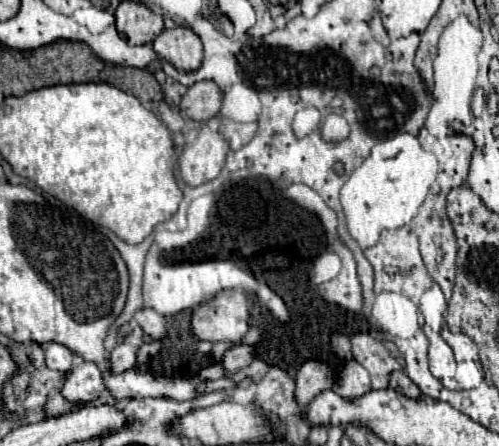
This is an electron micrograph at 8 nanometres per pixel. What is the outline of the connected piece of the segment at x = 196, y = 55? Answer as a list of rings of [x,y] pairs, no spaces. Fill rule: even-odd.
[[[190,27],[164,29],[154,39],[154,51],[178,71],[194,71],[202,63],[202,41]]]

